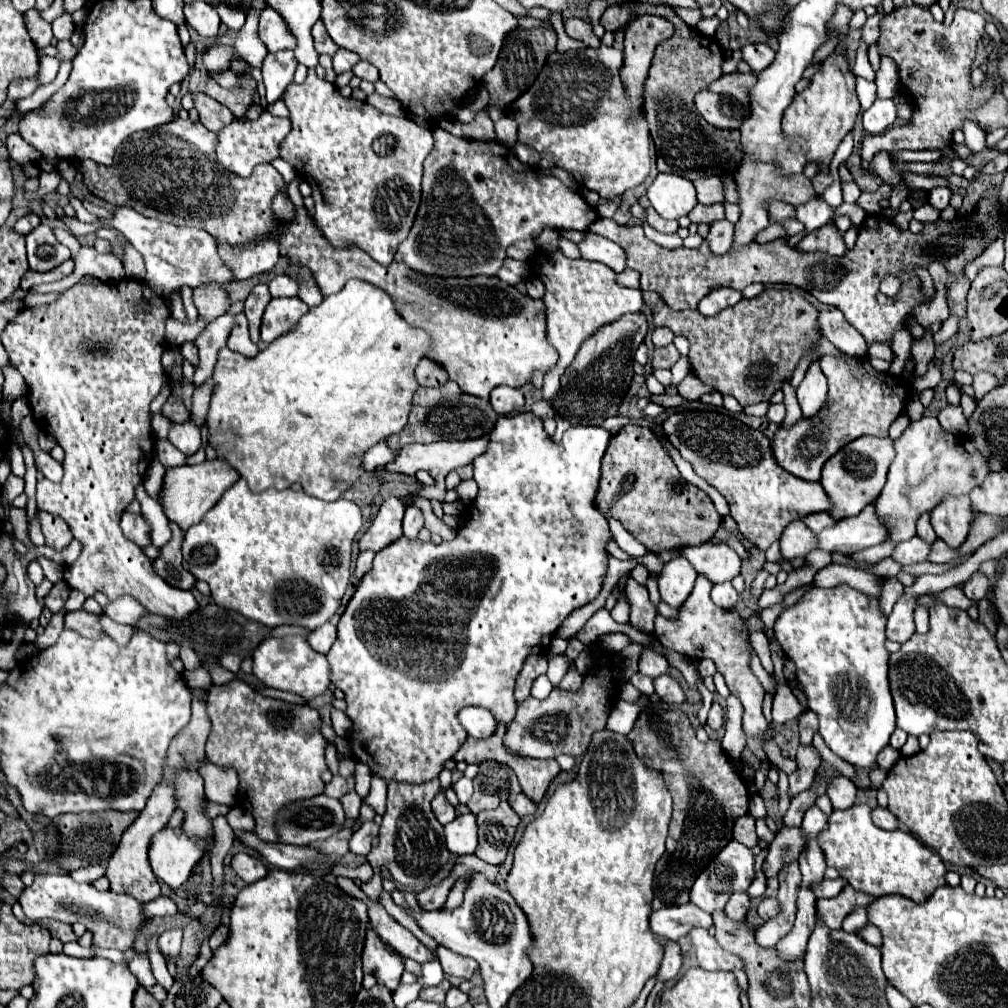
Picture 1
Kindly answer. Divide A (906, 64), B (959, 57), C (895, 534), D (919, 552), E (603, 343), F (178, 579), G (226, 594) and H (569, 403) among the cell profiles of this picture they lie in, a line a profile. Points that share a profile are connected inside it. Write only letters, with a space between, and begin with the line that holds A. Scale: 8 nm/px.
A B
C
D
E H
F
G

